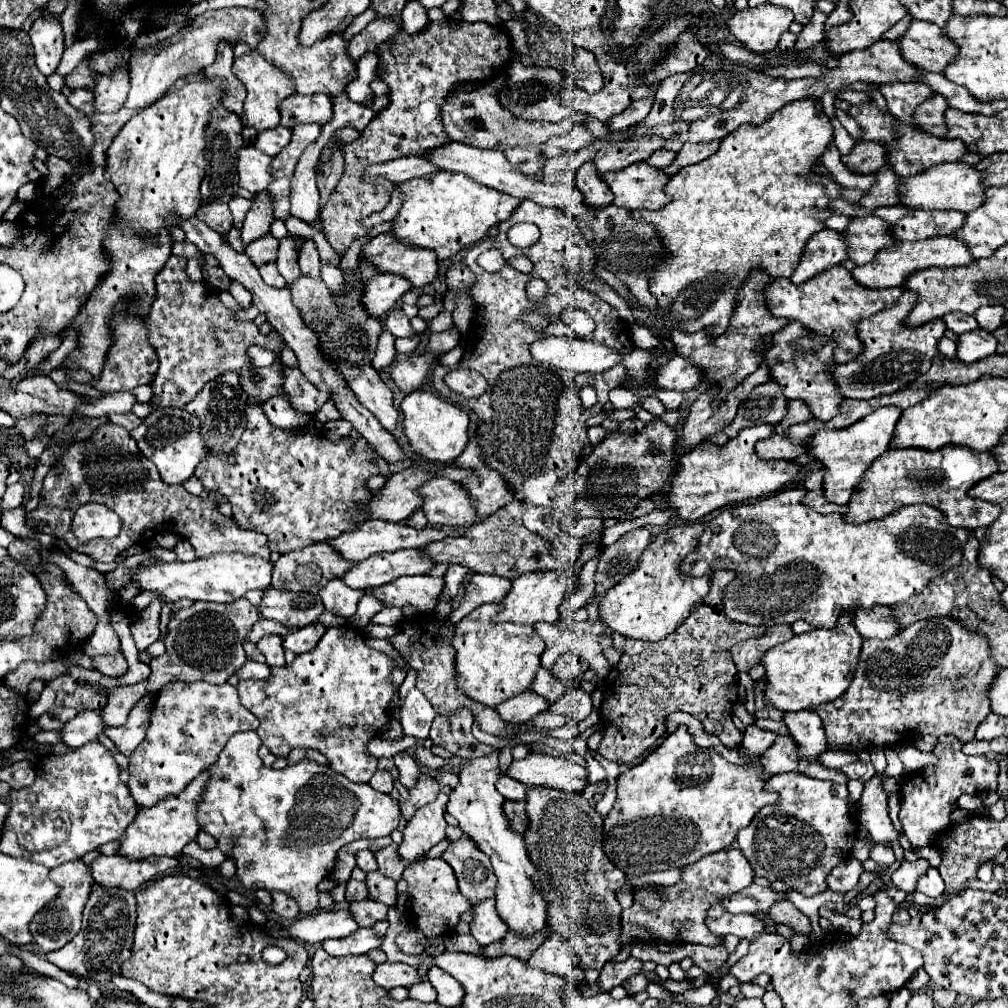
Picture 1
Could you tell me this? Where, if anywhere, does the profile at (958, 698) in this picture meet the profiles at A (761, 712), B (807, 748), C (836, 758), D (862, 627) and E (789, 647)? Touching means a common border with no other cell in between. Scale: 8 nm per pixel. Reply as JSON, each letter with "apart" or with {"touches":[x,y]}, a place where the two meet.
{"A":"apart","B":{"touches":[822,725]},"C":{"touches":[840,749]},"D":{"touches":[882,639]},"E":{"touches":[849,683]}}

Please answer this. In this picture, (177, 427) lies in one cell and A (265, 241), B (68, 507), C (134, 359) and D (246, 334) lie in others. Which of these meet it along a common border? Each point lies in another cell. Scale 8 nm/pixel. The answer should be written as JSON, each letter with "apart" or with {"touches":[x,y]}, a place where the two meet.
{"A":"apart","B":{"touches":[152,461]},"C":"apart","D":{"touches":[169,407]}}

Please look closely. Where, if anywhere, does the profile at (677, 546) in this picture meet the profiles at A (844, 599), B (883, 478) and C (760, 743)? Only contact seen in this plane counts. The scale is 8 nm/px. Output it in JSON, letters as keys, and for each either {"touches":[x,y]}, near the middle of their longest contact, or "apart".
{"A":{"touches":[688,554]},"B":"apart","C":"apart"}

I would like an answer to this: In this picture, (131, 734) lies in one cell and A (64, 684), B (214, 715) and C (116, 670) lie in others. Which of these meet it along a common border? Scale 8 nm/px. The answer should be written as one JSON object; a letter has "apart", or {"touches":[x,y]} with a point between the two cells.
{"A":"apart","B":{"touches":[147,727]},"C":"apart"}

